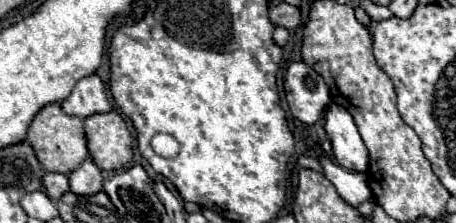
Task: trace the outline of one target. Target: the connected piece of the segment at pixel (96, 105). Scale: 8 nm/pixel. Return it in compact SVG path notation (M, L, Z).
M97 74L81 78L71 90L71 94L61 102L61 106L67 114L79 116L79 118L87 118L91 114L113 110L105 94L105 84Z

